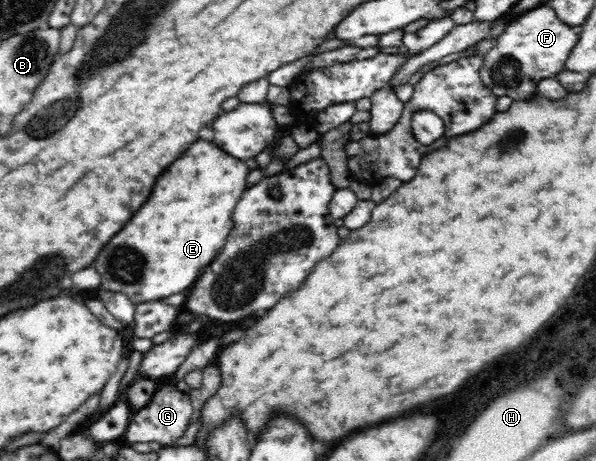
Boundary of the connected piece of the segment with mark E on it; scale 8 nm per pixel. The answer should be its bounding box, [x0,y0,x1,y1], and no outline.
[94,141,251,305]

